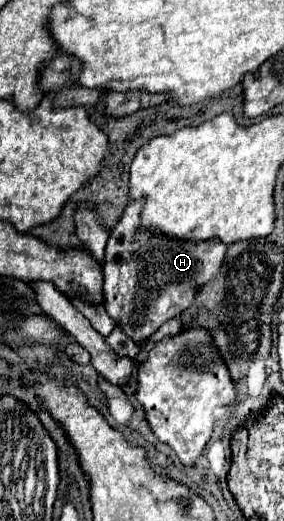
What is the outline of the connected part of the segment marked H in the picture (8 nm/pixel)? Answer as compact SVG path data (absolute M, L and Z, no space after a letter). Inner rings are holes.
M141 197L123 209L117 225L109 233L103 269L105 309L135 343L151 337L165 321L181 315L193 303L199 289L219 275L229 247L215 239L195 243L141 229L139 217L143 207L145 199Z

